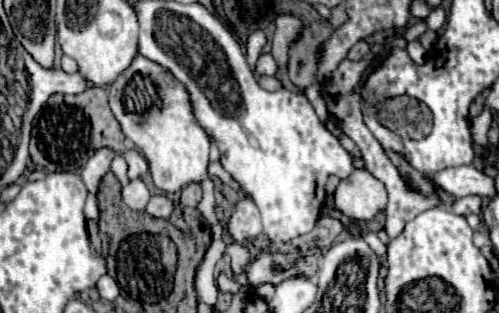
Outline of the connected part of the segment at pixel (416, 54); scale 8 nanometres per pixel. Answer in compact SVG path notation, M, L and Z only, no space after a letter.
M414 41L414 43L408 43L406 47L410 59L416 63L416 65L422 65L426 61L426 49L420 45L420 41Z

